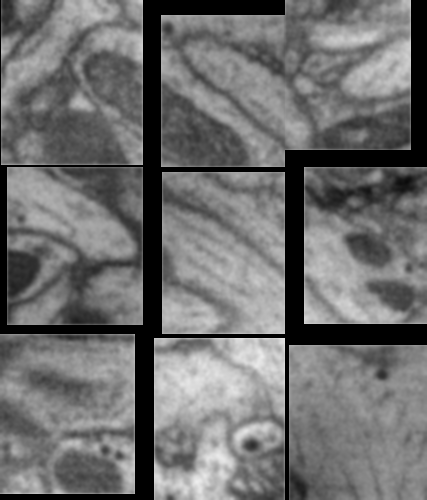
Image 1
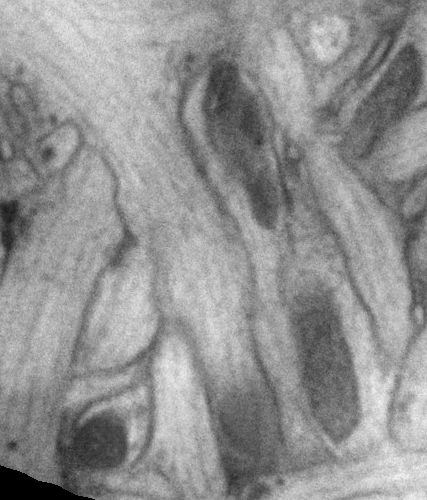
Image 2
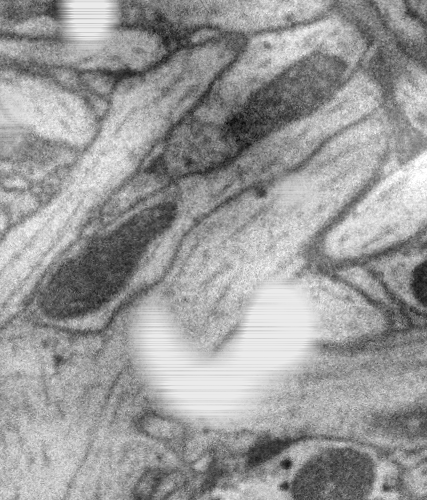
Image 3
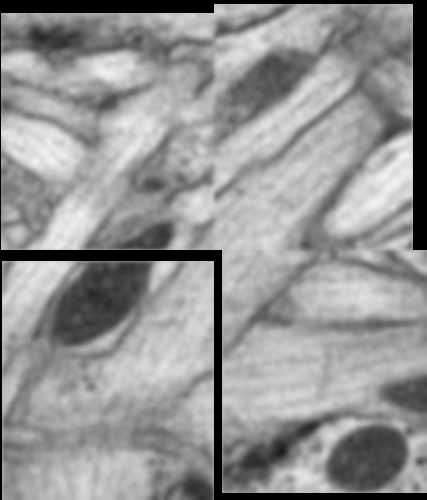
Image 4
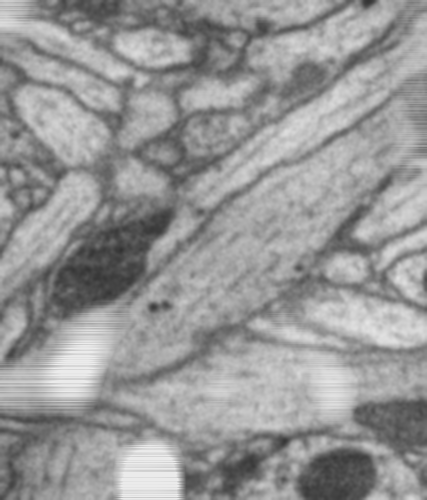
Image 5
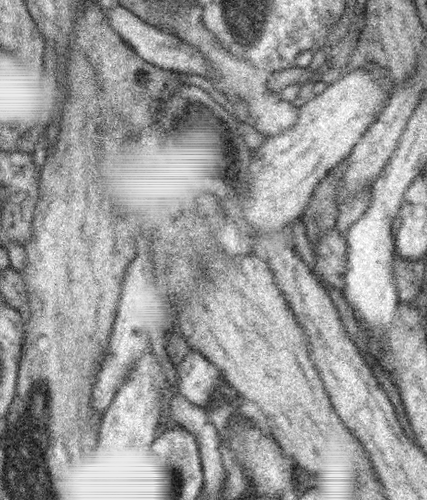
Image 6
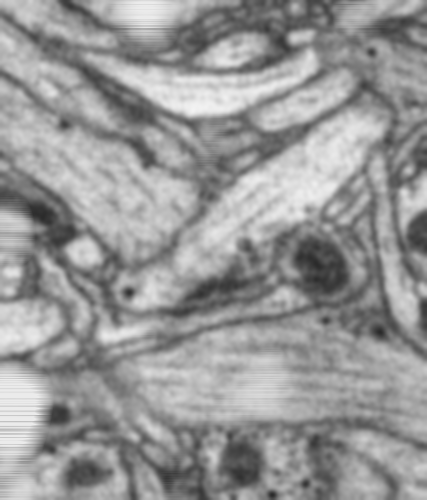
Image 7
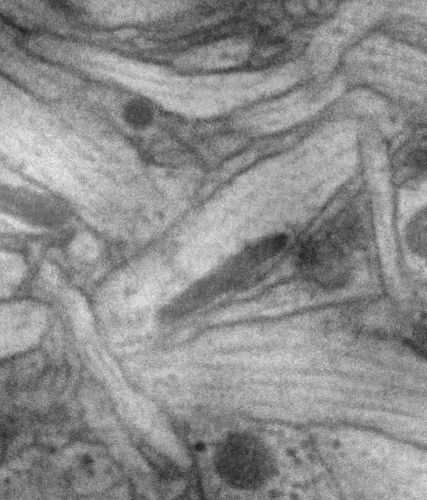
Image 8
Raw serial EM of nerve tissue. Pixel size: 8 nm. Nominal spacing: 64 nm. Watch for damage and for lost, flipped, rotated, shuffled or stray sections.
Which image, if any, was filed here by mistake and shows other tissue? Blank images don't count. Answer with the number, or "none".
none

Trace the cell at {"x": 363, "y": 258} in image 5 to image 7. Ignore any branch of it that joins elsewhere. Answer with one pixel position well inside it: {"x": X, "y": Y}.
{"x": 84, "y": 253}

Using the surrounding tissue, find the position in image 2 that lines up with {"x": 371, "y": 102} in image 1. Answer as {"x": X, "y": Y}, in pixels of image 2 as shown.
{"x": 400, "y": 136}

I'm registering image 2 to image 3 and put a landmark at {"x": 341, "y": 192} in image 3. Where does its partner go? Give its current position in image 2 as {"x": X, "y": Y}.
{"x": 220, "y": 390}

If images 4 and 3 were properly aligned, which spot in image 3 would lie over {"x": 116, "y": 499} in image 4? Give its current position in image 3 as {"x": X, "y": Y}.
{"x": 90, "y": 476}

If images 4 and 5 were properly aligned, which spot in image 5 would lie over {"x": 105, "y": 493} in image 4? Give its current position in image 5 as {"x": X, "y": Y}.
{"x": 79, "y": 469}

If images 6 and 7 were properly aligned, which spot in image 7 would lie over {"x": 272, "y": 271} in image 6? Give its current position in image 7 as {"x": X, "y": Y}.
{"x": 195, "y": 190}

